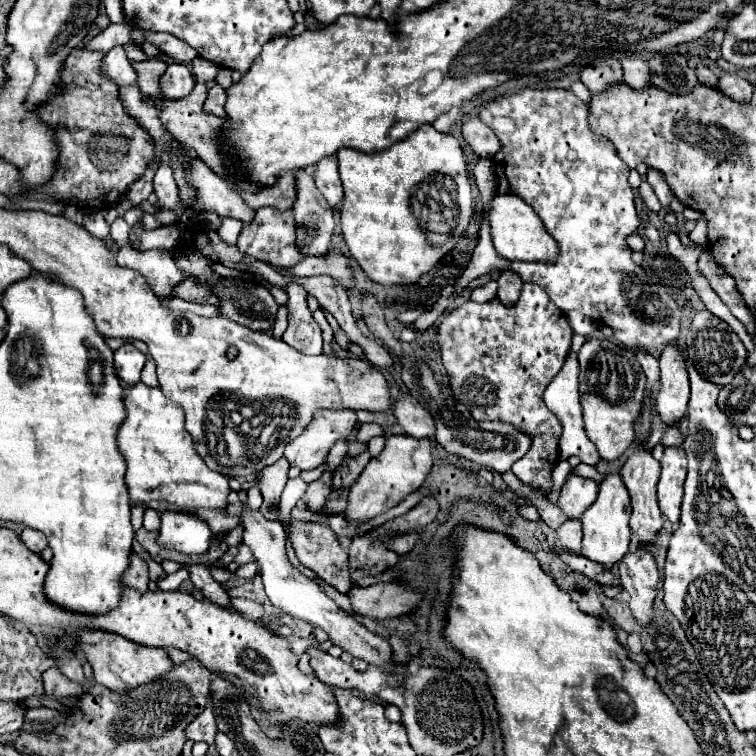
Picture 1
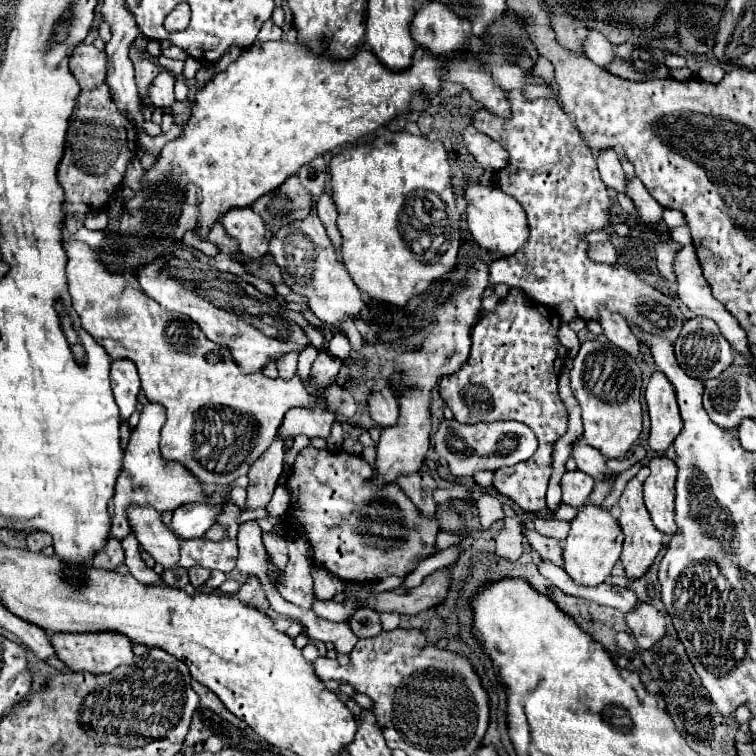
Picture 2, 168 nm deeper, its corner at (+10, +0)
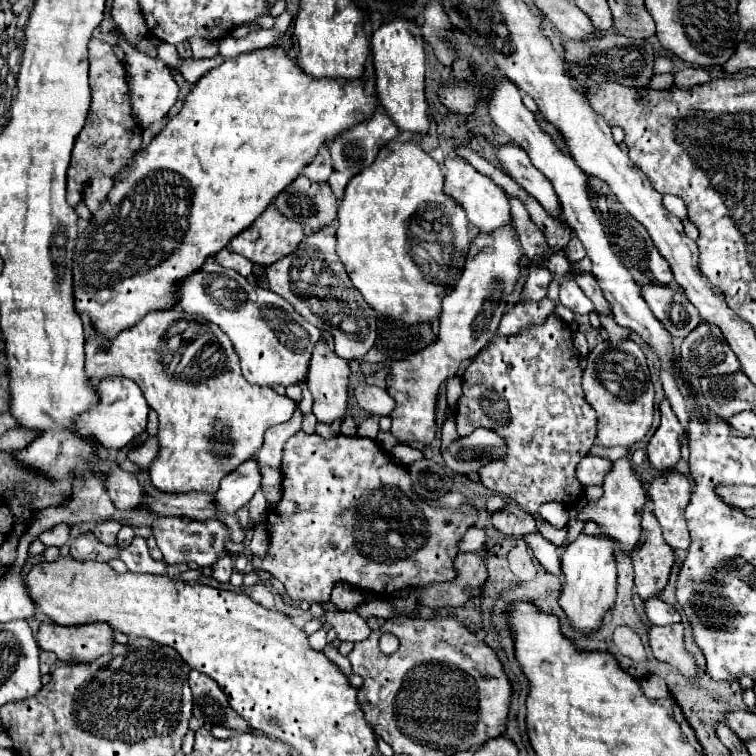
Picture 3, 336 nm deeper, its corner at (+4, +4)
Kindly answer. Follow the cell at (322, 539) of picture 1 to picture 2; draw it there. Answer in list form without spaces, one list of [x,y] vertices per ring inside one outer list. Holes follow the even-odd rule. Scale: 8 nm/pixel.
[[[312,564],[312,578],[314,578],[314,594],[320,600],[332,600],[334,594],[340,594],[344,590],[344,582],[338,580],[338,576],[326,572],[326,568]]]

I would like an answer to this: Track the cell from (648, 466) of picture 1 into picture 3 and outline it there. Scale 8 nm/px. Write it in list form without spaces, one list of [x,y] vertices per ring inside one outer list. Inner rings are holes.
[[[650,502],[642,512],[642,526],[644,530],[640,542],[632,550],[632,564],[636,572],[636,592],[646,602],[650,598],[656,598],[668,586],[676,556],[662,538],[660,524],[650,510]]]

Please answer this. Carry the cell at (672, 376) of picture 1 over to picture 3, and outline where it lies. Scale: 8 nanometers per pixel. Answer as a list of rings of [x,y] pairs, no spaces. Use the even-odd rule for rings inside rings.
[[[662,400],[660,414],[662,414],[662,420],[660,420],[658,430],[648,442],[646,456],[648,456],[650,466],[658,470],[660,476],[664,476],[670,470],[674,470],[676,464],[680,462],[680,444],[682,444],[684,432],[668,400]]]

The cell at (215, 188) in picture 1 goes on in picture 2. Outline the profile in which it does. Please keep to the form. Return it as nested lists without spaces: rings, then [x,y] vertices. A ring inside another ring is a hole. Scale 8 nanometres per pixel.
[[[230,208],[230,212],[222,216],[222,226],[232,238],[238,240],[242,254],[256,258],[268,252],[272,232],[252,208]]]

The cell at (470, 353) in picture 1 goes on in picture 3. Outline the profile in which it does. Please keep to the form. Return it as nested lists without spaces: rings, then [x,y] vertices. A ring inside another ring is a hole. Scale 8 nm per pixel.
[[[550,316],[542,326],[536,326],[536,328],[528,328],[524,330],[520,336],[510,336],[510,338],[494,338],[488,348],[484,348],[476,358],[474,362],[466,368],[464,376],[462,376],[462,396],[458,400],[458,406],[456,406],[456,426],[458,426],[458,434],[460,436],[470,436],[476,428],[492,428],[496,434],[504,436],[506,440],[506,454],[500,458],[500,460],[492,460],[488,464],[484,464],[484,468],[478,470],[480,474],[480,484],[486,486],[488,490],[500,494],[500,496],[506,496],[510,500],[514,500],[520,508],[524,508],[526,512],[530,514],[536,514],[538,508],[546,502],[560,502],[564,504],[566,508],[572,508],[574,504],[578,504],[582,498],[584,498],[584,486],[578,482],[576,478],[576,466],[578,462],[590,452],[590,448],[594,446],[594,440],[596,440],[596,412],[590,404],[586,404],[584,400],[584,390],[582,390],[582,366],[580,366],[580,354],[578,350],[574,348],[572,344],[572,330],[558,318],[558,316]]]

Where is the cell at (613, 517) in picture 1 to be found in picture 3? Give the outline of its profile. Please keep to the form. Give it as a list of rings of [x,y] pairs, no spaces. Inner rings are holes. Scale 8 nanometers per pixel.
[[[580,534],[562,554],[564,586],[558,604],[566,612],[570,626],[582,634],[592,634],[602,626],[604,616],[614,608],[616,602],[616,562],[614,542],[610,538],[584,536]]]

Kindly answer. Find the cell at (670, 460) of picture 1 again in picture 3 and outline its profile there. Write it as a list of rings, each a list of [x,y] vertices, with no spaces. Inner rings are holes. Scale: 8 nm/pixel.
[[[670,472],[652,480],[648,498],[652,500],[652,512],[658,518],[664,540],[672,550],[688,550],[690,534],[684,520],[684,508],[692,496],[692,486],[686,476]]]

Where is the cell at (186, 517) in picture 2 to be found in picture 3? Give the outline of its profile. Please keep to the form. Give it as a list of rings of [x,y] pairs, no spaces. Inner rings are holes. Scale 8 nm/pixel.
[[[252,456],[222,480],[220,490],[214,494],[216,510],[234,514],[242,506],[246,506],[252,500],[254,492],[260,488],[260,480],[262,474],[256,464],[256,456]]]

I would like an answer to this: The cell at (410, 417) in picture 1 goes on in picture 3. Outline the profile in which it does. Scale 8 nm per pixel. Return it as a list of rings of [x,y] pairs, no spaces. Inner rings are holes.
[[[358,384],[352,390],[356,402],[360,408],[368,410],[374,416],[388,416],[394,408],[394,400],[388,396],[386,390],[378,386],[368,386],[368,384]]]

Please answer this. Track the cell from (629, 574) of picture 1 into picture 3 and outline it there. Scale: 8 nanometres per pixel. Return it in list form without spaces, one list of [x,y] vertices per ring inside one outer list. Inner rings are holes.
[[[682,624],[672,626],[652,626],[650,648],[656,660],[668,662],[684,678],[696,684],[696,662],[694,656],[684,648],[684,628]]]

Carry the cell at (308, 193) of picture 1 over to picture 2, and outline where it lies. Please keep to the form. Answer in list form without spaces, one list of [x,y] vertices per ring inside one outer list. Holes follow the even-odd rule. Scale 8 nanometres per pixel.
[[[316,204],[314,208],[310,210],[310,216],[306,220],[294,220],[292,224],[286,224],[274,238],[272,238],[272,250],[270,254],[276,258],[276,262],[282,266],[282,276],[284,276],[284,282],[296,292],[296,294],[302,294],[306,296],[308,301],[306,305],[310,310],[319,318],[336,326],[340,332],[334,334],[334,338],[328,342],[328,350],[338,356],[338,358],[348,358],[350,356],[350,342],[346,338],[346,334],[342,332],[342,326],[340,326],[340,320],[344,314],[356,314],[360,312],[364,306],[361,292],[356,288],[356,284],[350,280],[346,268],[338,262],[332,246],[330,246],[330,240],[326,236],[326,230],[322,226],[322,222],[318,220],[316,216]],[[292,234],[302,234],[302,244],[308,244],[312,246],[312,266],[314,266],[314,272],[310,278],[302,278],[302,276],[296,276],[296,274],[290,274],[284,270],[284,256],[290,256],[290,252],[298,252],[298,244],[300,240],[298,238],[292,238]]]

